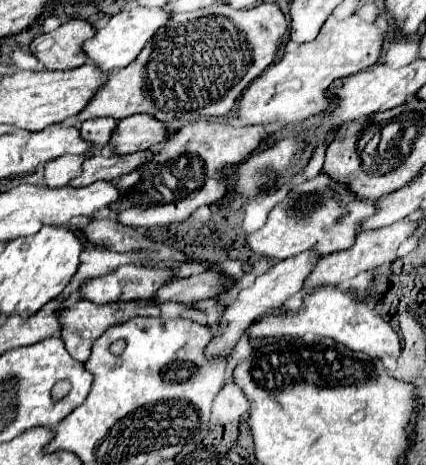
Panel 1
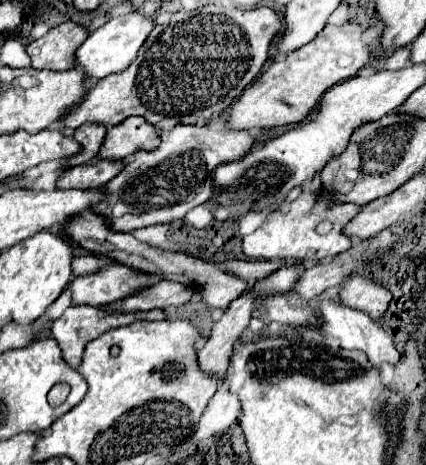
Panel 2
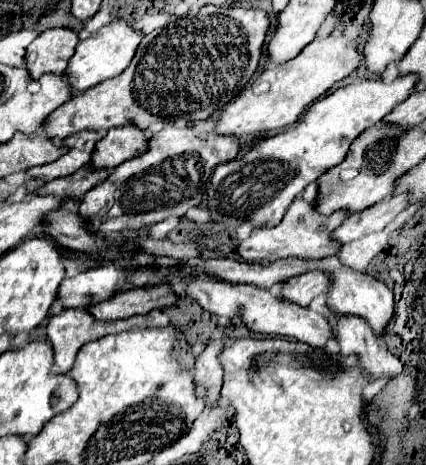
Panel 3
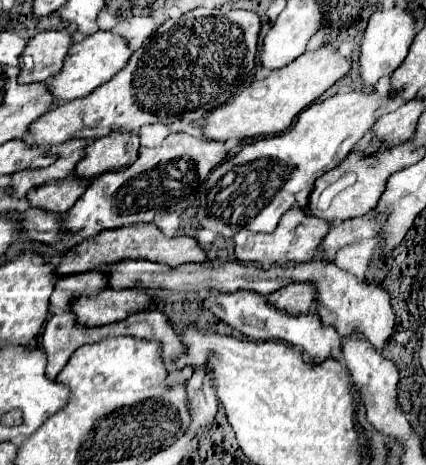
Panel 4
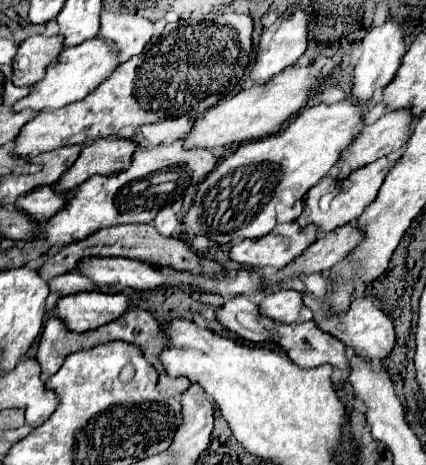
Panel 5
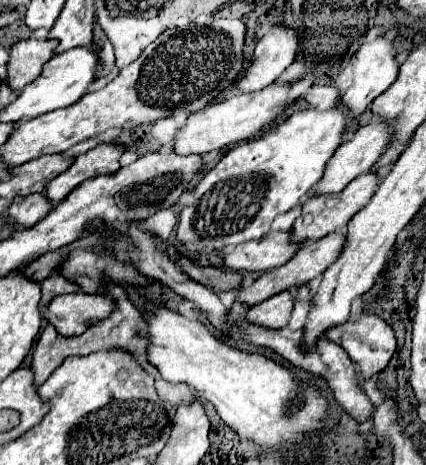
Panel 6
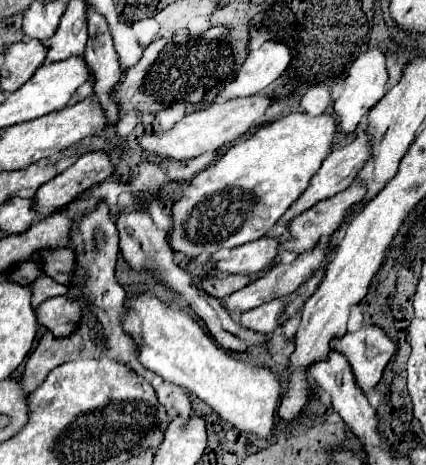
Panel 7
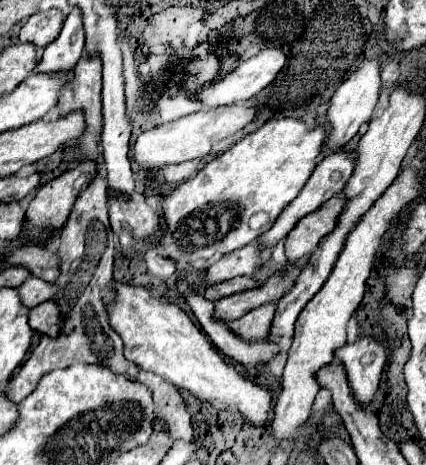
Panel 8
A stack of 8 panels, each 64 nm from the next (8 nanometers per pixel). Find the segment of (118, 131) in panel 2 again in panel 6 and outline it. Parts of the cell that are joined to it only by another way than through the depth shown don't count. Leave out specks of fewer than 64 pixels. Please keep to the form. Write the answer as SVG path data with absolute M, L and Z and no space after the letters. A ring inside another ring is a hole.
M98 144L96 148L88 150L86 154L80 154L74 164L62 172L56 180L52 180L46 186L46 196L54 202L60 204L72 188L76 188L80 182L92 176L102 176L102 174L114 174L120 170L120 156L124 154L122 144Z

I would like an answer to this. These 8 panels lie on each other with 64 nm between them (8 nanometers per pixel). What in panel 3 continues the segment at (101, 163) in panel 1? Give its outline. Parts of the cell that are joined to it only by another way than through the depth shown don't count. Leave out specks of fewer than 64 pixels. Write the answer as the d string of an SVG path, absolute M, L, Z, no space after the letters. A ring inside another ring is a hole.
M84 166L80 170L76 170L72 176L62 176L56 178L52 182L48 182L42 190L42 194L54 194L58 198L64 196L84 196L88 190L92 190L94 186L98 186L100 182L104 182L110 176L110 170L106 168L92 168L92 166Z

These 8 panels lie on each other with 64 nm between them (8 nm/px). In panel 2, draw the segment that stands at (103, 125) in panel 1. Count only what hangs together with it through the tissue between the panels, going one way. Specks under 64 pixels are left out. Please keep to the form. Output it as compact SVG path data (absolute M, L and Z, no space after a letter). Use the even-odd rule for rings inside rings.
M84 124L84 128L76 130L76 140L82 144L82 152L78 156L72 156L68 166L78 166L78 164L86 164L90 160L94 160L98 156L98 148L102 148L104 138L106 138L108 128L100 126L100 124Z

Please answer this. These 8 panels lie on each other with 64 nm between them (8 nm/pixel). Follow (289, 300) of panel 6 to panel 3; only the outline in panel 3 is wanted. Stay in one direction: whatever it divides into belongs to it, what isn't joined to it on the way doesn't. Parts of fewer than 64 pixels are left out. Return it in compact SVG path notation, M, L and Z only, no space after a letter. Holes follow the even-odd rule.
M310 270L310 272L304 272L300 276L294 276L290 278L280 296L284 300L292 300L300 306L308 306L312 302L312 298L316 298L318 294L324 294L328 292L330 288L330 276L326 272L320 272L320 270Z

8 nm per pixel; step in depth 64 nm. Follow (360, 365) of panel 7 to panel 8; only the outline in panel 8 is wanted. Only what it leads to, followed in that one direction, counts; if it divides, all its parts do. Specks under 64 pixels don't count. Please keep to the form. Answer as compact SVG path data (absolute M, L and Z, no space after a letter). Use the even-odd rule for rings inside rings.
M358 336L352 344L336 350L342 360L350 386L360 404L368 404L378 390L382 370L388 360L388 348L372 336Z

